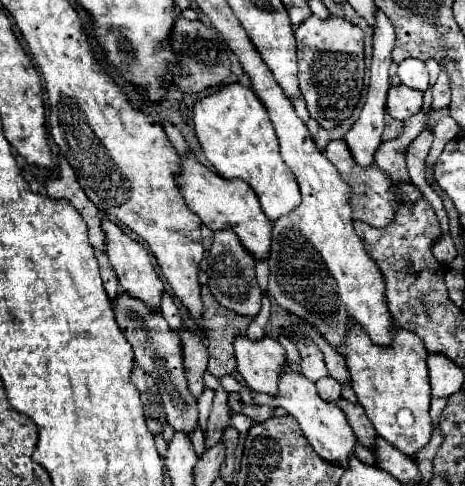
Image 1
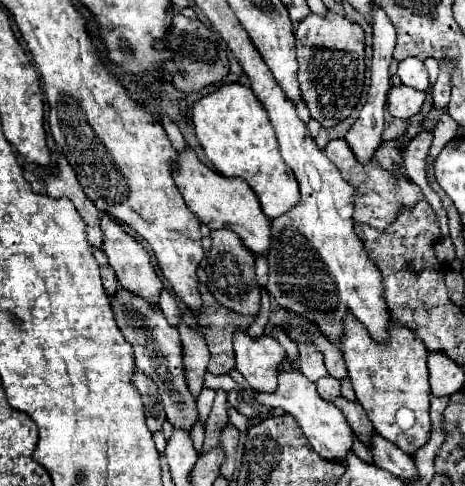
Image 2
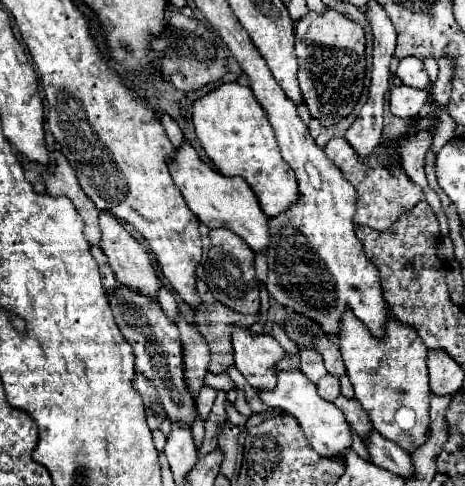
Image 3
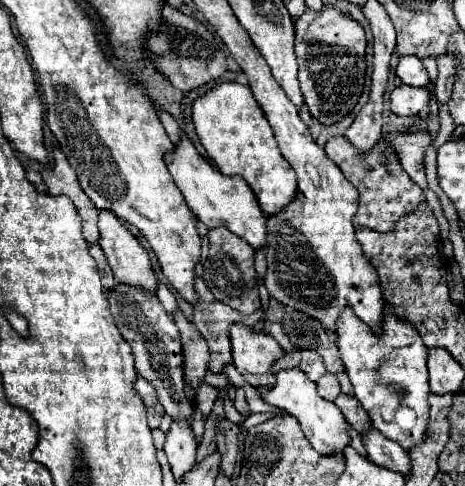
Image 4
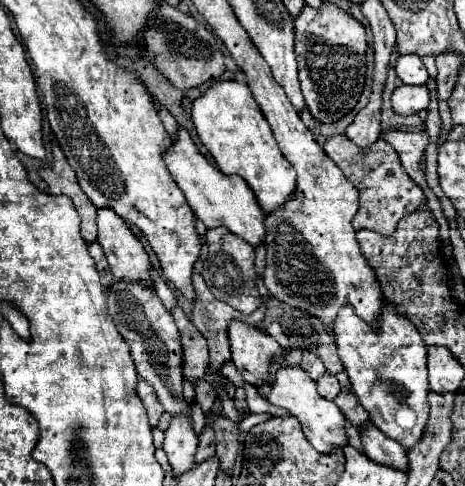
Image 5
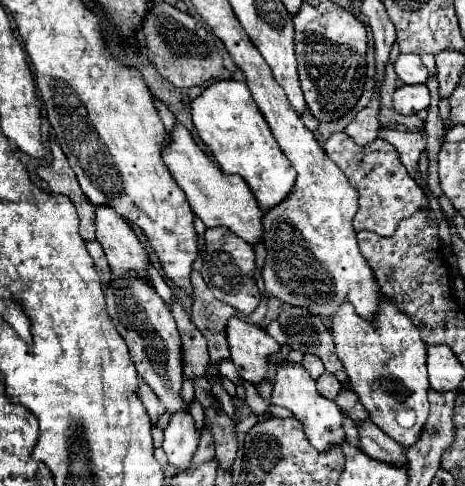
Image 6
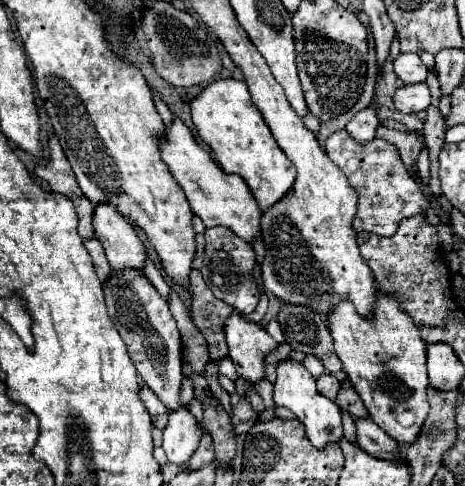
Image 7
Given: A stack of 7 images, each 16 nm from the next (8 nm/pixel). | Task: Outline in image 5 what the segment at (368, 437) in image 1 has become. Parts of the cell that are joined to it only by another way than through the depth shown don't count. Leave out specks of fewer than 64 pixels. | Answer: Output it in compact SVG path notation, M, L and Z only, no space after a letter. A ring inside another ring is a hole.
M340 392L338 398L334 400L338 404L338 408L342 410L342 414L352 422L352 426L356 430L364 428L364 424L368 424L368 412L362 408L362 404L358 402L358 398L354 394L346 394L346 392Z

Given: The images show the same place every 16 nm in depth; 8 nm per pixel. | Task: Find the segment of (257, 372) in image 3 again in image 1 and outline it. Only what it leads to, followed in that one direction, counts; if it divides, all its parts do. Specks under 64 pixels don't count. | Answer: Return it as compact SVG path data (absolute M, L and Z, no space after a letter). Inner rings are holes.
M236 338L234 342L238 372L246 386L254 392L276 394L278 378L284 374L286 350L274 338L250 342L248 338Z

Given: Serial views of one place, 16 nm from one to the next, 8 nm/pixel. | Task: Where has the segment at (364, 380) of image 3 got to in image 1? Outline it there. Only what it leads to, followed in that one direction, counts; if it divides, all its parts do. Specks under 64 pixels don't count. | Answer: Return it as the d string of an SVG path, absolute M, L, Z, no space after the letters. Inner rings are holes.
M356 322L348 324L348 344L344 346L346 366L352 376L352 388L358 402L364 406L366 416L374 424L378 436L388 440L394 448L400 448L408 458L416 460L416 454L428 444L432 436L430 420L430 384L426 368L424 342L408 330L392 330L392 346L380 348L358 328Z

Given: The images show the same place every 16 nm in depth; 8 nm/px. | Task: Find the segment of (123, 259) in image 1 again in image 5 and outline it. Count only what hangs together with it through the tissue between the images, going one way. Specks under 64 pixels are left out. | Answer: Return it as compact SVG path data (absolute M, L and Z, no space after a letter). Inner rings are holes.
M108 208L98 210L98 244L102 246L116 280L124 280L124 282L132 282L132 284L146 284L146 288L154 290L154 278L150 272L152 266L150 266L150 258L148 258L144 246L130 232L126 222Z

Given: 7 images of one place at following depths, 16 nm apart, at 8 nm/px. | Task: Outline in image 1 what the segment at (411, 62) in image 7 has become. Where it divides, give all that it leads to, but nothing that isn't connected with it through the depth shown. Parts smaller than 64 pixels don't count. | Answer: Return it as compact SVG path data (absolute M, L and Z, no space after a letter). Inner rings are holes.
M408 58L398 66L398 78L404 86L408 86L412 90L424 92L430 86L428 84L428 70L426 70L424 62L420 62L416 58Z

